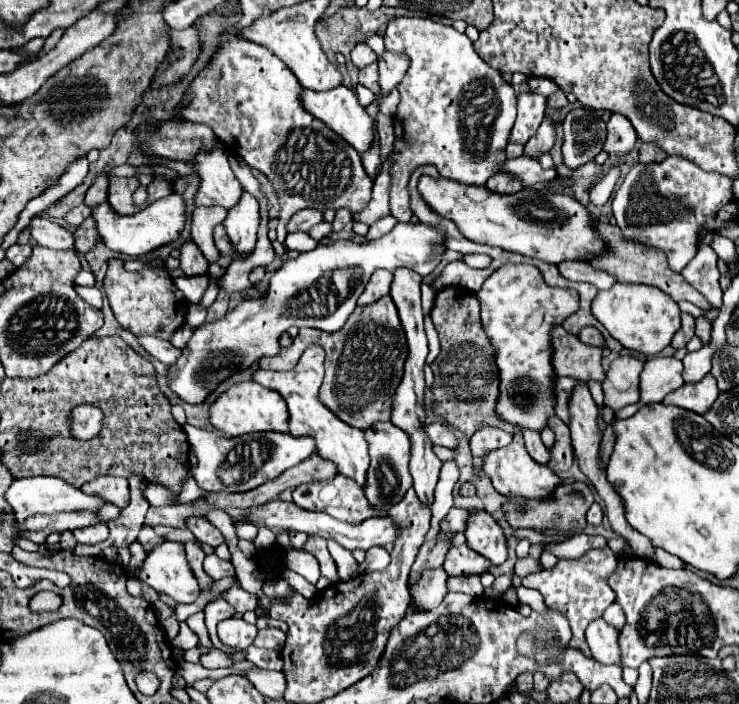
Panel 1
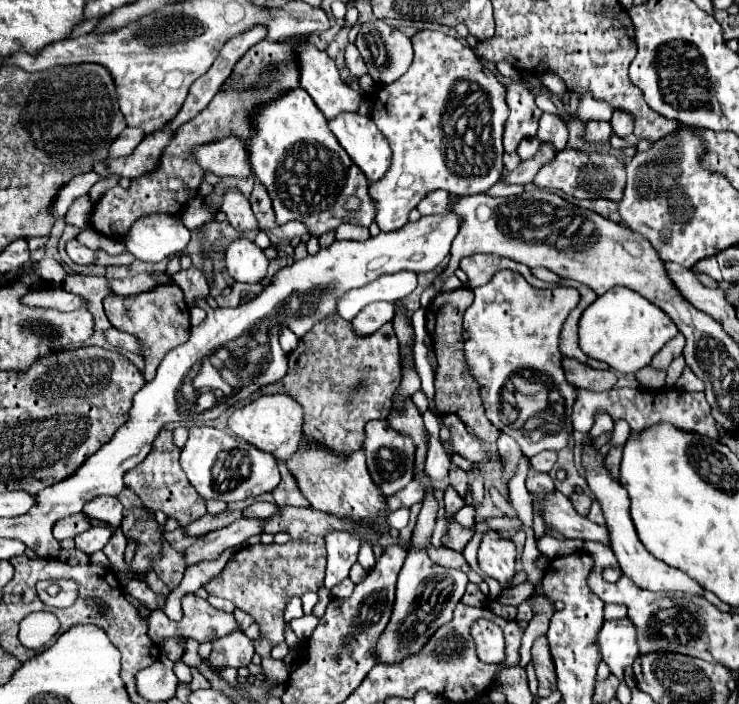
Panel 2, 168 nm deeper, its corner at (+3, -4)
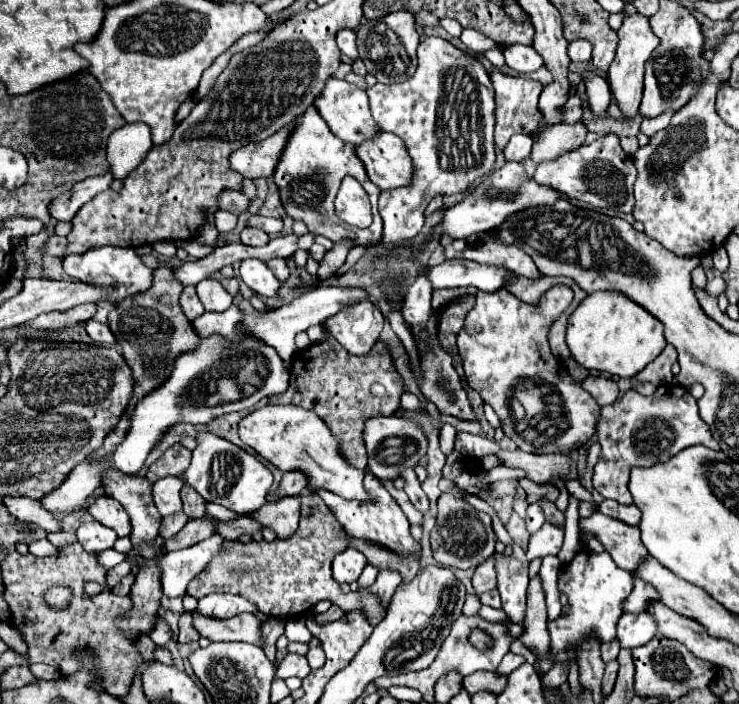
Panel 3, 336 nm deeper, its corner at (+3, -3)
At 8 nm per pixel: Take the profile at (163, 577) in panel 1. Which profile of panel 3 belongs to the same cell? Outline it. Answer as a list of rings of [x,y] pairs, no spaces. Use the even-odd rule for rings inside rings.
[[[192,611],[192,619],[194,629],[200,633],[200,637],[206,637],[210,641],[246,641],[260,645],[260,621],[252,613],[240,613],[238,617],[218,619]]]

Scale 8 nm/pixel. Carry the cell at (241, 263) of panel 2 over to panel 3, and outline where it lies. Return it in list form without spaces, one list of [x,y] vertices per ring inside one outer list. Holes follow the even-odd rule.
[[[244,259],[240,263],[240,279],[260,295],[276,295],[280,281],[260,259]]]

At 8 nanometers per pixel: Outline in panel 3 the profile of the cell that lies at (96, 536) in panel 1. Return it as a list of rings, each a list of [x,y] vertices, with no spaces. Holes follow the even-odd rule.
[[[86,521],[78,527],[76,531],[78,535],[78,543],[88,551],[88,553],[96,553],[102,549],[110,549],[116,541],[116,533],[108,527],[104,527],[98,521]]]

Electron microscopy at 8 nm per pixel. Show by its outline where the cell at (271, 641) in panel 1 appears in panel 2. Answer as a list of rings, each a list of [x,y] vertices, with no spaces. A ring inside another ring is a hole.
[[[302,538],[290,540],[288,544],[254,544],[230,556],[222,572],[204,584],[208,594],[232,600],[236,608],[252,614],[262,628],[262,640],[253,641],[255,650],[262,656],[262,668],[270,684],[284,684],[288,670],[282,662],[270,656],[270,648],[284,642],[284,608],[294,596],[306,592],[318,592],[324,586],[324,568],[326,568],[326,546],[324,538]]]

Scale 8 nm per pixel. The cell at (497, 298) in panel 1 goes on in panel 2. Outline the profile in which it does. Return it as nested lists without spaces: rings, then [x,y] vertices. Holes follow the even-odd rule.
[[[500,270],[488,284],[484,284],[480,288],[474,288],[474,302],[464,314],[464,358],[466,358],[468,372],[476,378],[476,382],[480,382],[480,394],[482,394],[482,400],[484,400],[486,416],[496,428],[510,434],[520,444],[520,450],[528,458],[532,458],[534,454],[538,454],[542,450],[562,450],[562,448],[566,448],[568,438],[574,432],[572,430],[572,402],[576,402],[576,388],[566,382],[566,376],[564,376],[564,370],[562,370],[562,354],[560,354],[560,348],[558,348],[558,338],[560,338],[560,330],[562,330],[562,324],[564,324],[566,316],[570,314],[570,310],[576,308],[578,300],[580,300],[580,294],[578,294],[576,288],[556,286],[556,288],[550,288],[550,290],[536,290],[524,278],[520,278],[520,274],[516,274],[512,270]],[[520,370],[534,370],[538,374],[548,376],[554,382],[554,386],[558,388],[558,392],[564,396],[566,412],[568,412],[568,414],[564,414],[564,420],[554,420],[552,416],[544,416],[546,426],[530,432],[530,436],[526,436],[524,430],[516,430],[516,428],[506,426],[500,418],[502,388],[510,380],[510,376],[518,374]]]

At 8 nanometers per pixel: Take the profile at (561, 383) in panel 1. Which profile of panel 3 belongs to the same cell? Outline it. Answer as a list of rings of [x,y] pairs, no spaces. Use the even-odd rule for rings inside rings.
[[[670,383],[660,385],[650,397],[636,393],[634,389],[620,395],[614,403],[600,407],[596,423],[596,437],[602,445],[600,459],[594,467],[594,489],[604,499],[614,499],[622,505],[630,505],[632,497],[628,491],[628,477],[632,467],[648,467],[658,461],[666,461],[672,453],[678,453],[690,445],[706,445],[720,449],[710,433],[710,427],[700,419],[698,403],[686,387]]]

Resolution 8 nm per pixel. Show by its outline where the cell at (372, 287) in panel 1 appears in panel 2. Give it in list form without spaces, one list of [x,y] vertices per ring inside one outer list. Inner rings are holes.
[[[372,302],[356,318],[352,318],[352,330],[356,336],[368,336],[380,330],[386,322],[394,318],[394,306],[390,302]]]

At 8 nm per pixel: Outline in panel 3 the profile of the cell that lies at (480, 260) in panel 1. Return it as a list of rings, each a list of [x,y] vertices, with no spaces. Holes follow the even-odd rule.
[[[473,286],[434,290],[431,301],[432,308],[434,310],[440,309],[440,307],[444,307],[444,305],[447,305],[451,300],[461,295],[464,294],[476,295],[477,292],[478,290]]]

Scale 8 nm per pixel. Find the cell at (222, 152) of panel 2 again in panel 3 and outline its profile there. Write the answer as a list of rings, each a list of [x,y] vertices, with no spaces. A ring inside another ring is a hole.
[[[292,127],[280,129],[262,141],[236,149],[228,159],[230,167],[246,179],[270,177],[272,169],[276,167],[276,157],[280,157],[280,149],[284,149],[284,137],[288,137],[288,129]]]

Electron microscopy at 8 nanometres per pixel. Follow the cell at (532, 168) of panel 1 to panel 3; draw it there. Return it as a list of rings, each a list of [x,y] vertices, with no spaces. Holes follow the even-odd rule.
[[[614,133],[600,137],[590,145],[580,145],[578,149],[568,151],[552,163],[538,165],[534,179],[540,185],[546,185],[554,191],[568,195],[570,199],[578,199],[594,207],[614,209],[622,213],[632,213],[634,207],[632,185],[636,179],[636,167],[632,163],[632,157],[622,151],[620,139]]]

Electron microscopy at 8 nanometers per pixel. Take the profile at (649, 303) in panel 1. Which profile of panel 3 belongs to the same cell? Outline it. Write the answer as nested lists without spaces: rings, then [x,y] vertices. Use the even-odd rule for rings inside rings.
[[[598,291],[588,295],[568,319],[566,341],[572,357],[582,367],[608,371],[618,377],[638,375],[666,347],[664,325],[620,291]]]

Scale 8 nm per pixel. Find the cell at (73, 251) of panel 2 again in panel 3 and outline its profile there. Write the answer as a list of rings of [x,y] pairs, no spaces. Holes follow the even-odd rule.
[[[90,247],[84,253],[74,253],[74,255],[66,255],[64,257],[64,271],[84,283],[92,283],[92,285],[114,285],[118,289],[114,289],[114,293],[108,297],[110,303],[118,303],[128,295],[136,295],[146,291],[152,285],[152,269],[146,267],[140,257],[136,255],[136,251],[132,247]]]

